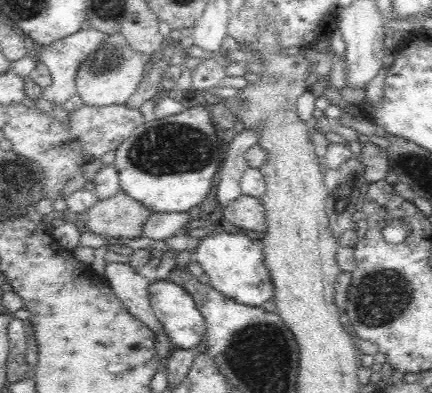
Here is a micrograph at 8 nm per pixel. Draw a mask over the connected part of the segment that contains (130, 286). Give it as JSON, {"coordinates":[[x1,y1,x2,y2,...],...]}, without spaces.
{"coordinates":[[108,263,105,277,111,289,124,308,152,333,162,333,168,337,164,325,156,319,149,297,150,281,140,273,136,273,128,263]]}

